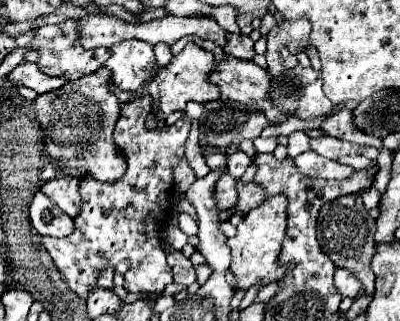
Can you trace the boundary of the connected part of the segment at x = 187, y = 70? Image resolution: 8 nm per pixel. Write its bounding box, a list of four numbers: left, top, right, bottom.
[147,42,219,120]

